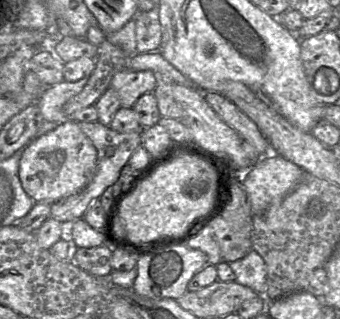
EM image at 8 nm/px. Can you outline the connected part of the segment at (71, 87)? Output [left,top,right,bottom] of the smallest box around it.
[36,78,88,122]

